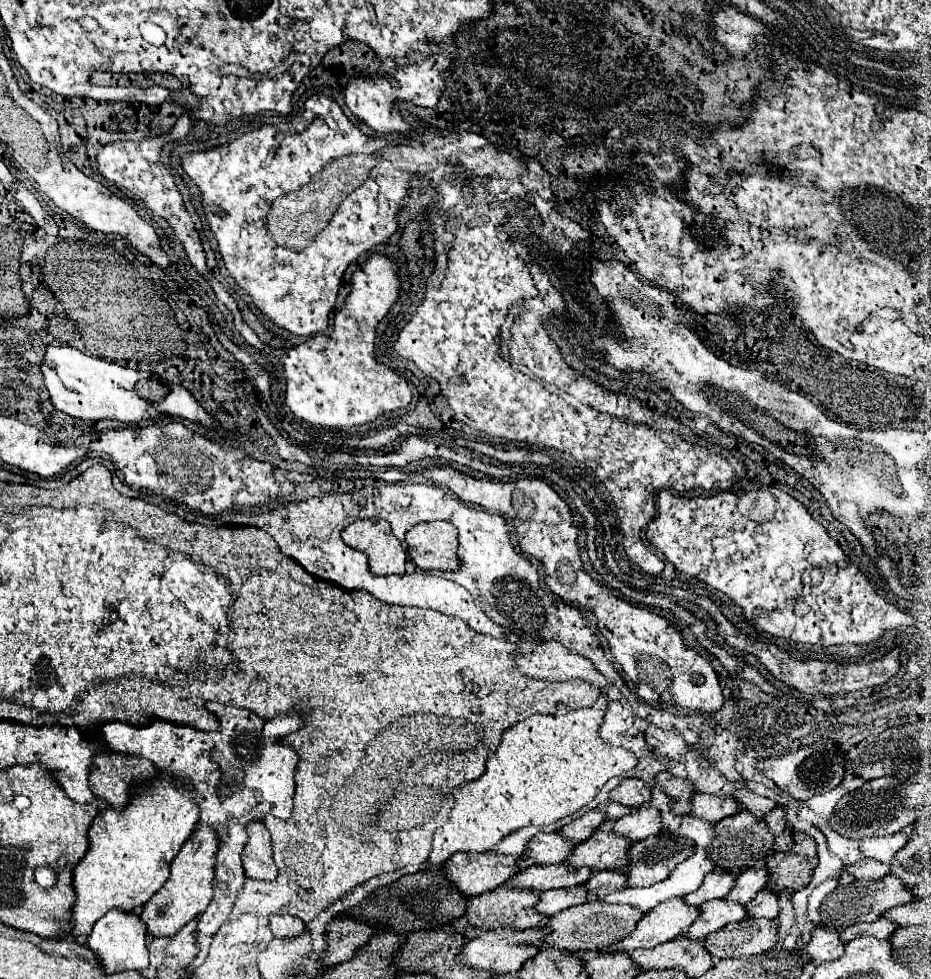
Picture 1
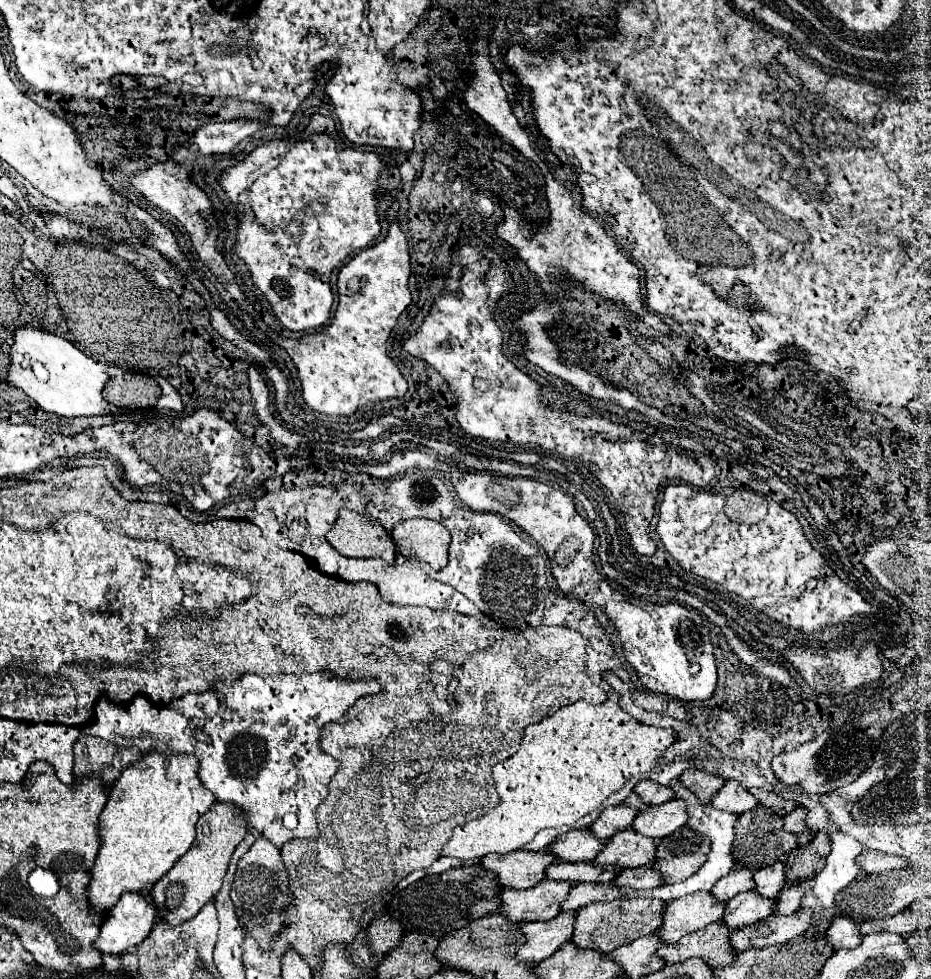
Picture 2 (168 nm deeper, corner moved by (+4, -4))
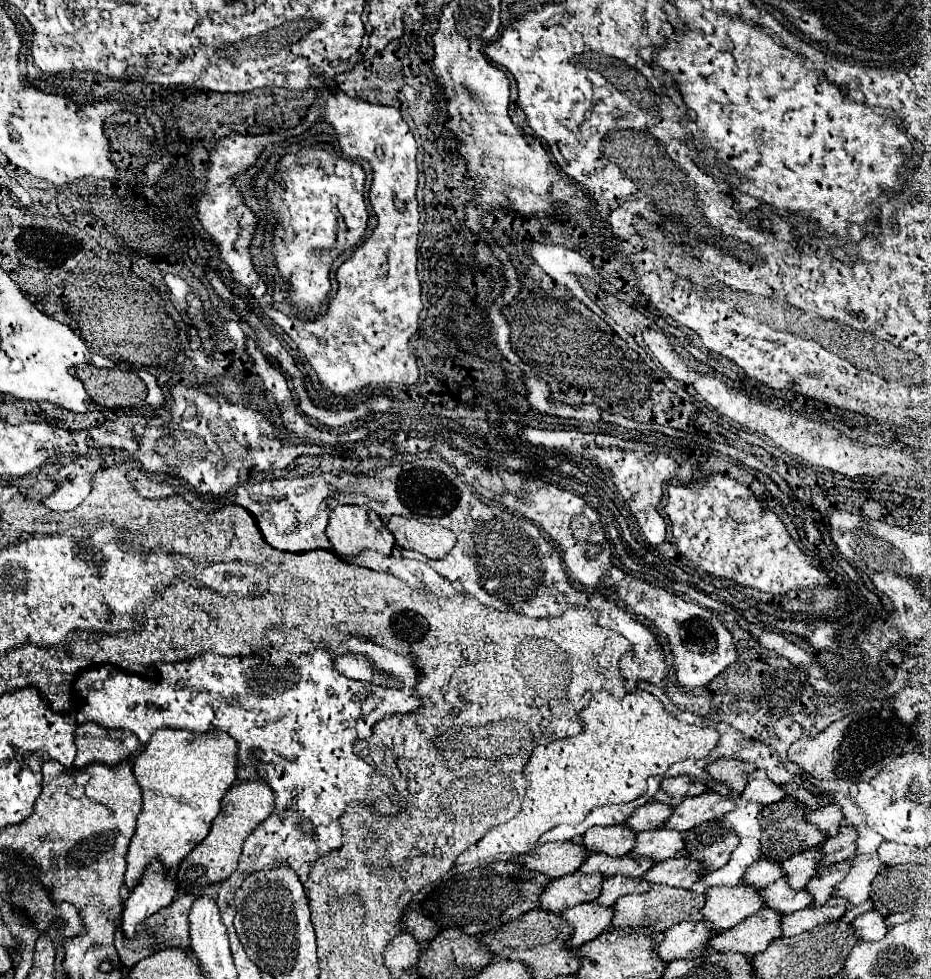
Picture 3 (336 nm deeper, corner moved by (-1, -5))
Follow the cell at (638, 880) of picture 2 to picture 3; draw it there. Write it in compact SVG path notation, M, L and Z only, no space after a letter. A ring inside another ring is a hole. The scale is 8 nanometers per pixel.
M677 855L673 859L667 859L663 863L655 863L643 879L651 885L669 885L669 887L683 887L689 889L703 873L703 867L699 861L691 861L689 857Z

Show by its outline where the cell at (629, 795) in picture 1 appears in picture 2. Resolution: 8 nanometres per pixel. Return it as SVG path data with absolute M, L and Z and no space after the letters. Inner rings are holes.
M640 780L640 782L636 784L634 792L636 792L646 804L652 804L652 806L664 804L664 802L668 802L670 798L674 798L672 788L662 786L662 784L656 784L654 780Z

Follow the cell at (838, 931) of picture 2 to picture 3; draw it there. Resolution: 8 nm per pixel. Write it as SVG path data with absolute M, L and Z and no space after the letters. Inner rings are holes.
M873 909L855 917L855 921L851 925L853 925L855 937L859 941L879 941L887 933L885 917L879 915L877 911L873 911Z

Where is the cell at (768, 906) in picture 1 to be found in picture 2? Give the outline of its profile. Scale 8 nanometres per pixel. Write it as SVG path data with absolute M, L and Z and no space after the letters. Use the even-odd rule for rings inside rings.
M786 884L786 888L776 898L778 900L776 914L784 914L784 916L794 914L796 910L800 910L802 898L804 898L804 890L802 890L800 884Z

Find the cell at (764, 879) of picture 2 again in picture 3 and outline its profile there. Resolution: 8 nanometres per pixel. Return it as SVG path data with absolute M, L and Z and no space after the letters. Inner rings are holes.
M811 849L811 851L803 851L799 855L793 855L785 863L781 863L781 869L785 871L785 877L787 877L787 883L791 885L791 889L799 891L805 887L809 877L815 875L819 859L821 859L821 851Z

